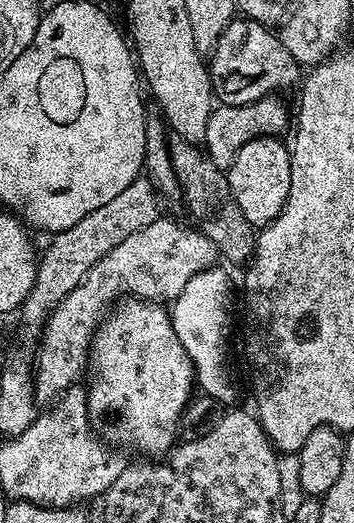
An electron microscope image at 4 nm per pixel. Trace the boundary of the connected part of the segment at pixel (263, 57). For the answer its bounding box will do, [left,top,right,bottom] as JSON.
[210,16,302,106]

